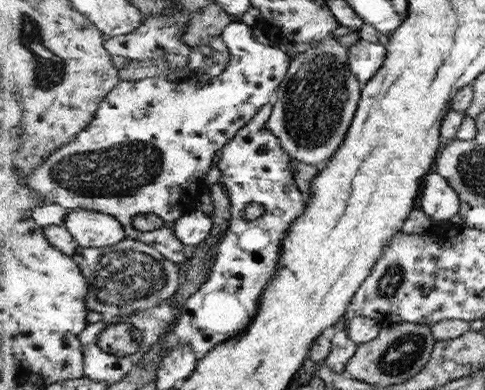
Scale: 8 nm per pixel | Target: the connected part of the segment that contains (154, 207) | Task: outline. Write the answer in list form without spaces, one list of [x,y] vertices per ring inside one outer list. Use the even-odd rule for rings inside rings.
[[[235,20],[232,24],[228,25],[228,28],[223,32],[223,40],[229,47],[229,50],[233,53],[233,59],[230,61],[229,66],[225,71],[218,76],[210,77],[209,79],[206,76],[196,75],[196,77],[184,80],[180,83],[170,81],[168,78],[163,76],[161,77],[147,77],[135,81],[124,81],[120,83],[105,99],[105,102],[102,104],[100,111],[98,112],[97,119],[90,124],[89,128],[86,128],[85,132],[82,132],[78,136],[77,140],[74,140],[74,143],[70,144],[62,150],[49,156],[46,159],[46,164],[42,164],[34,176],[28,180],[25,185],[31,186],[43,196],[43,200],[46,200],[50,203],[61,204],[65,206],[68,210],[71,209],[88,209],[96,212],[103,212],[112,216],[115,216],[118,220],[122,221],[122,224],[125,225],[128,239],[130,240],[140,240],[145,241],[146,244],[153,245],[154,248],[160,250],[162,254],[169,257],[170,260],[176,261],[179,266],[184,262],[189,262],[190,259],[186,256],[186,248],[188,246],[180,238],[176,232],[177,222],[184,215],[190,213],[191,211],[196,210],[194,202],[198,201],[200,195],[205,194],[206,192],[211,192],[212,188],[206,184],[206,176],[212,172],[214,164],[219,164],[218,162],[218,152],[223,151],[224,148],[232,142],[238,133],[242,131],[242,128],[246,127],[246,124],[250,123],[250,120],[253,119],[255,115],[264,107],[270,100],[270,96],[277,92],[277,88],[281,86],[281,82],[285,78],[286,71],[289,70],[289,63],[291,62],[292,56],[272,47],[271,45],[264,45],[259,41],[256,41],[252,35],[253,26],[251,24],[246,24],[244,21]],[[138,214],[156,214],[164,221],[164,225],[159,229],[154,229],[153,231],[140,231],[136,226],[134,226],[134,218]]]

